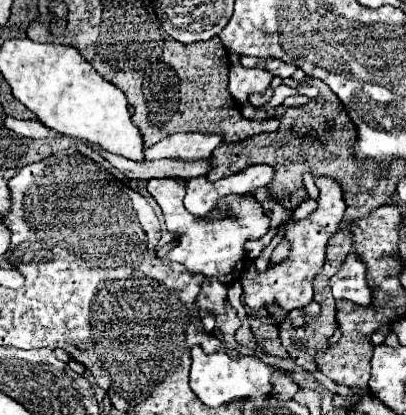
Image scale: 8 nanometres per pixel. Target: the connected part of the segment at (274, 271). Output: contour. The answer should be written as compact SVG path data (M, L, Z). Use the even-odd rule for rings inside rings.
M317 176L315 186L319 188L317 210L303 220L289 220L279 226L279 230L283 230L283 238L291 246L287 260L279 264L269 264L265 272L257 272L253 264L243 272L243 300L251 310L267 310L267 306L275 304L289 312L295 308L303 308L313 300L313 278L321 272L325 262L325 246L329 238L339 230L345 214L343 188L337 180L331 180L329 176Z

